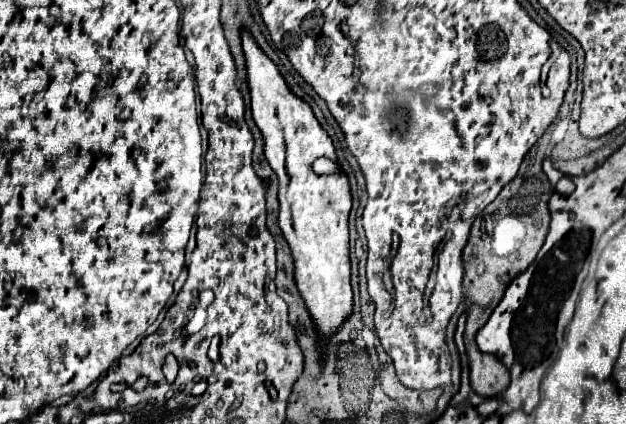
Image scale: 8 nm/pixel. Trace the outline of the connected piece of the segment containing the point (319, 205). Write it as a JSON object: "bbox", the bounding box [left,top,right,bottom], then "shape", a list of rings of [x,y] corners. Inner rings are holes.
{"bbox":[242,30,352,362],"shape":[[[244,30],[242,32],[242,46],[246,54],[246,68],[248,68],[248,86],[252,96],[252,116],[258,124],[262,136],[264,136],[264,154],[270,162],[272,170],[278,176],[280,188],[278,188],[278,200],[280,200],[280,212],[278,212],[278,226],[282,230],[284,240],[290,246],[292,260],[294,260],[294,280],[300,290],[300,296],[306,302],[308,314],[312,318],[314,330],[318,334],[318,352],[320,362],[324,362],[326,356],[326,344],[330,336],[334,336],[340,326],[350,318],[352,314],[352,284],[350,284],[350,246],[348,246],[348,214],[352,208],[352,196],[350,196],[350,182],[348,176],[340,170],[332,174],[314,174],[312,164],[316,158],[336,158],[332,140],[318,124],[312,108],[302,102],[298,96],[294,96],[280,76],[276,64],[258,48],[254,38]]]}

